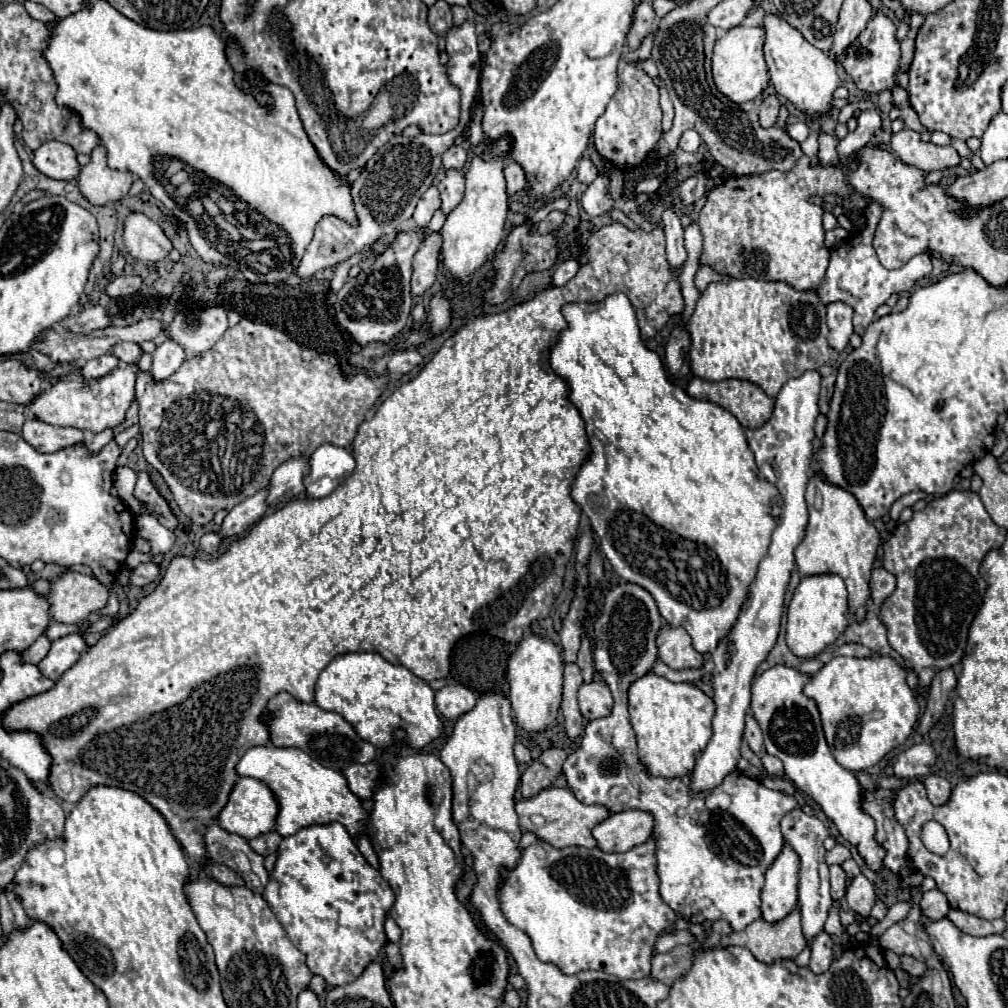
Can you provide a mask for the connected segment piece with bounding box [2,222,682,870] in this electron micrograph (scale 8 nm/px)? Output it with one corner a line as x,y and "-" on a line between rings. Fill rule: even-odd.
620,222
602,226
598,232
594,232
594,234
588,238
588,252
586,252
586,256
588,256
588,262
586,262
584,266
580,266
578,274
576,274
566,286
562,286
562,288
554,286
554,288
550,288
550,290
544,290
544,292
540,292
538,296
534,296
532,300
528,300
528,302
524,302
524,304
518,304
518,306
514,306
514,308
510,308
510,310
498,312
498,314
474,316
474,318
472,318
466,326
462,326
452,338
448,338
448,340
442,344
442,348
434,354
434,358
422,368
422,372
420,372
416,378
412,378
410,382
402,384
392,396
388,396
388,398
380,404
380,408
376,410
376,414
374,414
372,420
366,420
366,422
360,424
358,434
356,434
356,438
354,438
354,442
352,442
352,446
354,446
352,450
354,450
354,458
356,458
356,468
354,468
354,472
352,472
342,484
338,484
338,488
334,488
334,492
332,492
330,496
324,496
324,498
298,498
298,500
288,502
284,508
276,510
274,514
264,516
246,536
234,540
234,542
228,546
228,550
226,550
220,558
216,558
216,560
202,560
202,558
176,556
176,558
170,562
166,574
162,576
158,588
156,588
150,596
142,598
142,602
138,604
138,608
136,608
132,614
128,614
126,618
122,618
114,628
110,628
104,636
100,636
100,640
98,640
94,646
90,646
70,670
66,670
66,672
62,674
62,678
54,684
52,690
42,692
42,694
38,694
38,696
30,696
30,698
26,698
26,700
22,700
22,702
10,706
10,708
2,714
2,726
4,726
8,732
38,732
38,736
40,736
40,740
42,740
42,746
44,746
46,752
52,756
48,786
50,786
50,790
54,792
54,796
58,796
58,798
60,798
62,802
66,802
66,804
76,804
76,802
86,794
86,790
88,790
90,786
94,786
94,784
106,784
106,786
118,786
118,788
132,790
132,792
140,794
144,800
148,800
148,802
166,818
166,822
170,824
174,836
180,840
180,844
184,846
184,850
186,850
186,854
188,854
188,864
190,864
190,868
192,868
192,870
194,870
194,868
206,868
208,856
206,856
206,844
202,844
202,832
206,832
206,828
208,828
210,824
216,822
218,814
220,814
222,808
226,806
226,800
230,798
230,792
234,790
234,784
236,784
238,778
240,778
238,772
234,772
234,764
238,764
238,756
242,756
242,752
246,752
246,748
252,748
254,744
270,744
270,730
268,730
266,722
262,722
260,718
262,718
262,714
264,714
266,704
270,702
270,698
274,698
278,692
290,692
298,702
314,702
314,684
316,684
316,680
318,680
318,674
320,674
336,656
348,654
348,652
376,652
376,654
380,654
386,662
390,662
390,664
402,664
402,666
408,668
414,676
422,678
424,682
432,682
432,680
436,680
436,678
444,678
444,676
450,674
450,654
452,654
454,644
456,644
462,636
466,636
466,634
470,634
470,632
474,632
474,630
486,628
486,630
490,630
490,636
496,636
496,638
500,638
500,640
506,640
506,642
514,642
514,644
516,644
516,642
522,640
522,636
526,634
526,630
530,628
532,622
544,620
544,618
550,614
550,608
552,608
556,596
558,596
560,590
562,590
562,578
564,578
566,562
568,562
570,556
572,556
574,542
576,542
576,532
578,532
578,524
580,524
580,506
572,500
572,496
570,496
570,486
572,486
572,482
574,482
574,476
576,476
578,468
584,464
584,460
586,460
586,456
588,456
588,452
590,452
590,446
588,446
588,440
586,440
586,432
584,432
584,420
582,420
580,412
578,412
578,410
570,404
570,400
568,400
568,386
566,386
566,382
564,382
560,376
556,376
556,374
550,370
550,364
548,364
548,348
556,342
556,336
560,334
560,330
566,328
564,316
560,314
560,306
566,304
566,302
598,302
598,300
604,300
606,296
610,296
612,292
624,292
624,294
630,298
630,302
632,302
632,306
634,306
634,310
636,310
638,326
640,326
644,338
654,336
658,330
664,328
664,324
668,322
670,316
676,316
676,314
682,312
680,284
678,284
678,280
676,280
676,272
672,272
670,266
668,266
666,250
664,250
664,232
662,232
662,230
652,230
652,232
648,234
648,232
640,230
640,228
638,228
638,230
628,230
628,228
626,228
624,224
620,224

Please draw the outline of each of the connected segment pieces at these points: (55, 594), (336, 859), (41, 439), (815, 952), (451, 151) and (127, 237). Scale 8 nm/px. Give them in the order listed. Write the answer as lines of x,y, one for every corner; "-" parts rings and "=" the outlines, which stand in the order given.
64,572
60,574
60,578
52,580
48,602
52,618
56,622
80,624
88,620
92,612
100,612
106,606
108,596
110,590
94,576
=
332,822
332,824
316,824
316,826
302,828
302,830
298,830
294,836
282,838
278,852
280,852
280,854
278,854
278,860
276,860
274,870
272,870
272,874
270,874
270,882
268,882
268,886
264,888
264,892
262,892
264,900
270,904
272,912
274,912
276,918
278,918
278,922
284,926
284,930
286,930
288,938
292,940
292,944
294,944
300,952
306,954
306,964
308,964
308,968
310,968
312,974
322,976
322,978
324,978
328,984
332,984
332,986
342,986
342,984
354,982
354,980
362,974
362,970
378,956
380,948
382,948
384,942
386,942
384,916
386,916
386,912
388,912
388,910
392,908
392,904
394,904
394,892
392,892
392,888
390,888
388,882
380,876
380,872
374,870
374,868
362,858
358,846
354,844
354,840
352,840
350,834
346,832
346,828
344,828
342,824
338,824
338,822
=
28,418
22,428
22,438
38,452
58,452
70,444
84,444
84,432
78,428
52,426
42,420
=
826,932
818,934
818,936
814,938
810,950
812,950
812,956
810,956
808,968
810,968
814,974
826,972
826,968
830,968
830,964
832,964
832,960
834,960
834,954
832,954
832,938
830,938
=
452,146
452,148
448,148
444,152
442,164
444,164
444,168
456,168
456,170
460,170
460,168
464,168
466,158
468,158
468,154
466,154
466,150
462,146
=
138,212
130,214
124,224
124,244
134,258
152,264
166,260
174,248
164,230
148,216

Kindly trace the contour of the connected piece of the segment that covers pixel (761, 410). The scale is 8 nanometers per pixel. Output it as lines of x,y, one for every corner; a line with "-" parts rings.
692,378
686,392
692,398
714,402
726,408
738,418
744,428
758,428
770,420
774,410
774,398
770,398
758,384
748,380
720,380
708,382
702,378

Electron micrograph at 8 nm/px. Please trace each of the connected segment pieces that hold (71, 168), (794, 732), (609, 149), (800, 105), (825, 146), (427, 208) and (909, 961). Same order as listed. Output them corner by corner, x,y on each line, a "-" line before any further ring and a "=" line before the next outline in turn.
56,140
44,142
34,152
32,162
44,176
56,180
74,180
80,174
80,164
76,160
74,148
=
782,664
766,670
752,684
750,712
762,728
766,752
782,760
786,778
794,782
796,788
806,792
820,806
826,818
836,824
842,838
850,842
858,850
866,866
878,874
880,870
884,870
882,860
886,858
886,850
878,844
878,840
874,840
876,824
874,824
874,818
866,814
866,810
862,808
862,790
854,772
842,768
834,760
832,752
828,750
828,744
820,726
818,708
814,700
802,694
802,688
806,682
808,682
808,676
=
626,64
620,80
618,70
618,92
612,96
606,112
596,120
594,144
602,158
618,168
638,166
646,154
656,146
662,136
662,108
658,104
660,92
654,80
638,66
=
772,12
764,14
762,28
766,30
764,56
776,92
806,114
824,114
830,106
832,92
838,88
836,62
828,54
814,48
796,28
=
820,134
818,142
820,142
818,164
820,164
820,166
826,166
826,164
834,164
834,162
838,162
838,154
836,154
836,144
838,144
838,140
836,140
834,136
=
430,186
430,188
422,194
422,198
420,198
420,202
418,202
416,210
414,210
414,222
416,222
420,228
426,228
428,222
430,222
430,218
432,218
432,214
434,214
438,208
440,208
438,188
436,188
436,186
=
900,956
900,968
904,972
908,972
910,976
922,976
924,974
924,964
918,962
916,958
910,958
910,956

